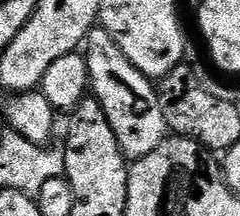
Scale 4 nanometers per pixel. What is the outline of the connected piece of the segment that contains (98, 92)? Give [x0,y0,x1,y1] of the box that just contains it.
[84,25,168,161]

